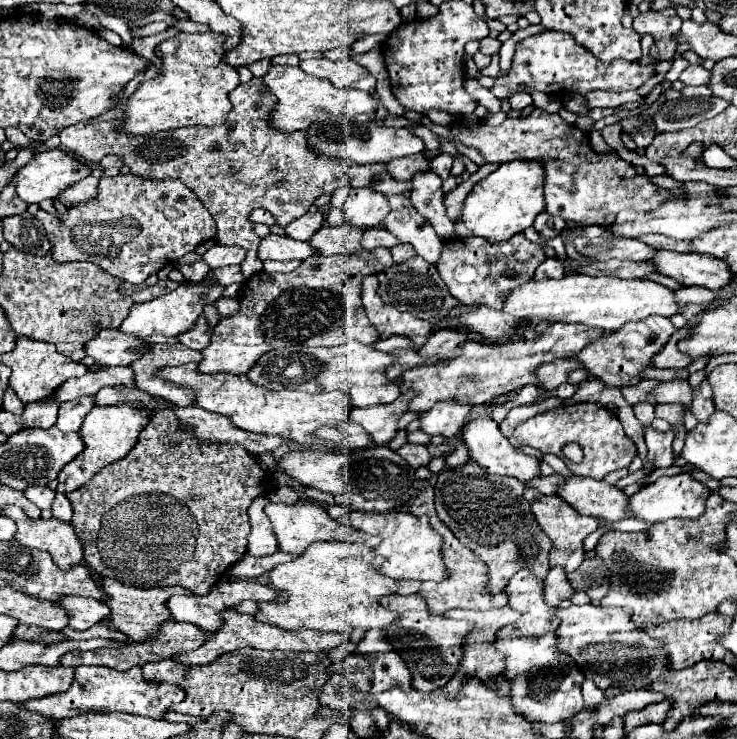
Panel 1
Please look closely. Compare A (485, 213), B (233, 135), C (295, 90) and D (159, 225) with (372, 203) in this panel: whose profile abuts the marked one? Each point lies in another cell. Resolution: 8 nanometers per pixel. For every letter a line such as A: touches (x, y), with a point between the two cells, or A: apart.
A: apart
B: touches (372, 189)
C: apart
D: apart

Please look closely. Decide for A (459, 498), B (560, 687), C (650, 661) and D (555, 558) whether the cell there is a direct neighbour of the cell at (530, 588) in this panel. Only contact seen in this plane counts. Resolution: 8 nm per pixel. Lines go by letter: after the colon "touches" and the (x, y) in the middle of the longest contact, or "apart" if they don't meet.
A: touches (521, 569)
B: touches (524, 635)
C: touches (556, 617)
D: apart

